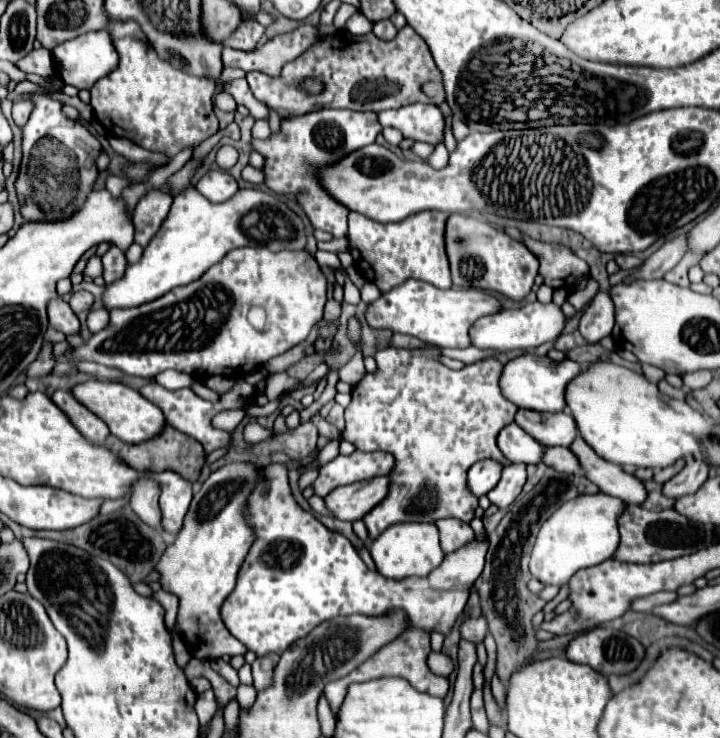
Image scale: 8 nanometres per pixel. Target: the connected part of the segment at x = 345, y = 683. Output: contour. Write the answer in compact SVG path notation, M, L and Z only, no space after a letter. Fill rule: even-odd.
M407 630L403 632L401 636L397 636L393 642L385 644L379 652L375 652L371 658L367 658L361 666L357 666L351 674L343 676L343 678L337 678L333 682L329 682L323 690L323 696L327 698L329 706L331 706L331 712L335 714L337 708L341 706L341 702L345 700L345 692L349 688L349 684L353 682L367 682L367 680L375 680L375 678L387 678L387 676L399 676L399 678L405 678L415 690L419 692L429 692L431 696L439 696L443 698L449 690L449 682L445 676L437 676L429 670L427 666L427 656L429 656L431 648L429 648L429 634L423 632L423 630Z

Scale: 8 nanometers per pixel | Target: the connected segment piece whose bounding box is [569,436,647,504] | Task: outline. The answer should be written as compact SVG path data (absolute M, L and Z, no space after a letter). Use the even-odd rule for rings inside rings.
M575 438L569 446L573 454L579 458L583 474L599 486L601 492L623 500L625 504L643 504L647 500L647 490L643 482L639 482L633 474L625 472L621 466L611 464L597 456L583 438Z

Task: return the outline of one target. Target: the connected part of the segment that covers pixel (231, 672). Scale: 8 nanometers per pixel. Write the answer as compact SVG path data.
M217 659L210 662L211 668L221 676L224 676L225 680L234 687L238 687L240 684L238 672L230 663L225 662L223 659Z

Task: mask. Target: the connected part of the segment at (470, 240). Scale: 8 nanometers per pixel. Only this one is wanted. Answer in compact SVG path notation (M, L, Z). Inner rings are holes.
M451 214L445 226L445 248L455 288L479 288L487 292L497 292L511 302L525 300L525 296L533 288L533 280L539 270L537 258L527 250L525 244L513 240L489 222L473 216ZM463 264L467 264L467 276L461 274Z

